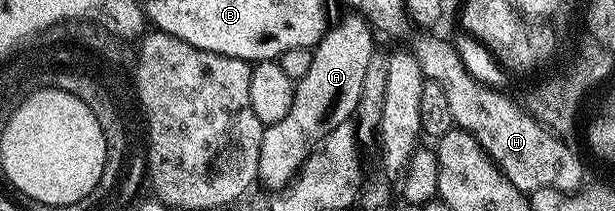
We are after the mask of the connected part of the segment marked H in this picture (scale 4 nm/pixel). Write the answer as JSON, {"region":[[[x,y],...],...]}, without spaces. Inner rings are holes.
{"region":[[[431,31],[415,32],[419,33],[411,37],[410,56],[417,59],[424,78],[439,84],[445,91],[455,125],[479,140],[483,150],[495,160],[513,187],[529,195],[538,189],[559,189],[562,193],[570,193],[584,184],[583,165],[578,155],[563,142],[566,140],[562,136],[539,124],[520,102],[518,105],[505,94],[482,85],[445,38],[434,37]]]}

